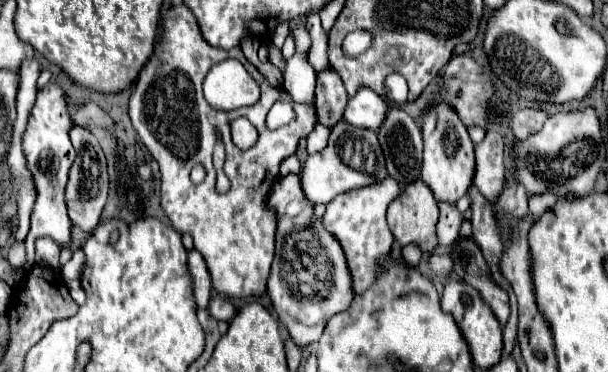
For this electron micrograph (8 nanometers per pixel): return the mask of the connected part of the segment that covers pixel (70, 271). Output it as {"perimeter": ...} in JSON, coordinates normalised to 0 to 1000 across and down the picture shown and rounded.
{"perimeter":[[[120,677],[120,694],[100,720],[100,742],[113,758],[113,753],[127,753],[133,742],[140,710],[140,683],[137,677]]]}

